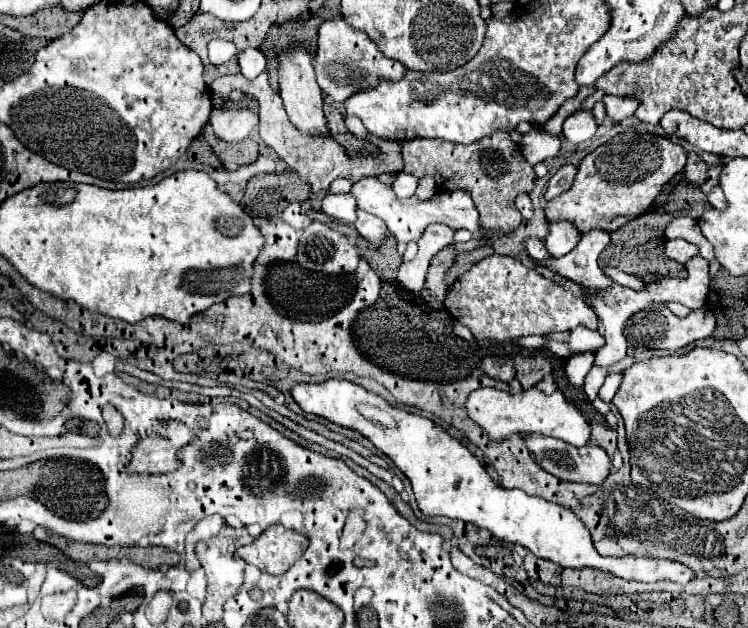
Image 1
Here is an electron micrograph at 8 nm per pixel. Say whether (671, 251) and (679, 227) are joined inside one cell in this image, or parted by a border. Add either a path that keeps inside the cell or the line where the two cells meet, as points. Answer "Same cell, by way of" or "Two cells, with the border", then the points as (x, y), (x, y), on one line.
Two cells, with the border (667, 240), (682, 239), (686, 240), (686, 242), (696, 244), (696, 246), (698, 246), (700, 249), (700, 254)

